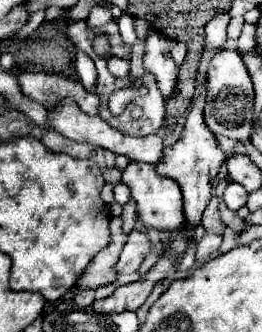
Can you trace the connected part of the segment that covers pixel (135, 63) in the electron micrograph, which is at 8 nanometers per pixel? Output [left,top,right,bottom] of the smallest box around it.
[130,38,146,82]

